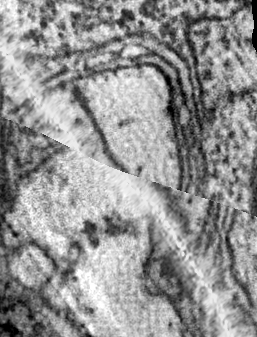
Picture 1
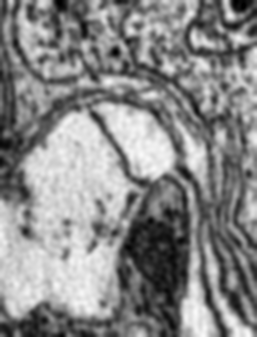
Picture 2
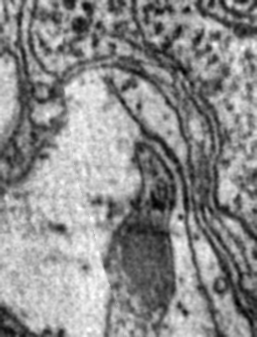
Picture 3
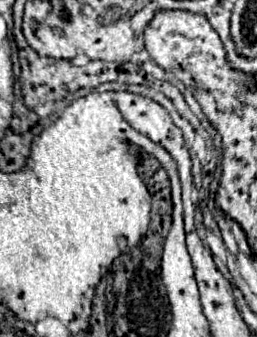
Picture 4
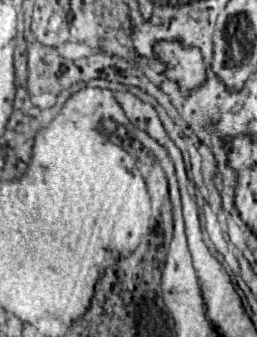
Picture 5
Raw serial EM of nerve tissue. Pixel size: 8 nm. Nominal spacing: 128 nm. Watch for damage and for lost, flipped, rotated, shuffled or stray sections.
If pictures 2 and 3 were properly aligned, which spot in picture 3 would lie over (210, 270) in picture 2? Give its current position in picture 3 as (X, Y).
(194, 265)

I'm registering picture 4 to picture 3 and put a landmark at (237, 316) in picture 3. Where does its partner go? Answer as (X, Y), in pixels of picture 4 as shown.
(235, 336)

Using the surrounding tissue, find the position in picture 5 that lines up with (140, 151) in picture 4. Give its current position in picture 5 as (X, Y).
(137, 147)

